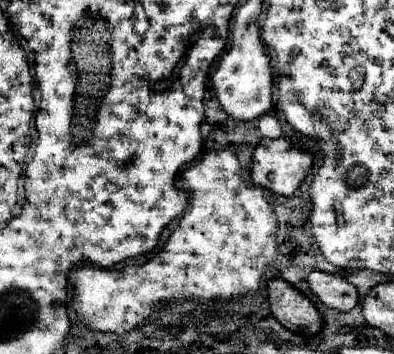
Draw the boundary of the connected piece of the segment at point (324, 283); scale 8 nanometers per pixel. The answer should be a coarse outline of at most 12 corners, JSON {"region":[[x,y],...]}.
{"region":[[319,270],[311,292],[327,308],[349,312],[359,300],[353,284]]}

